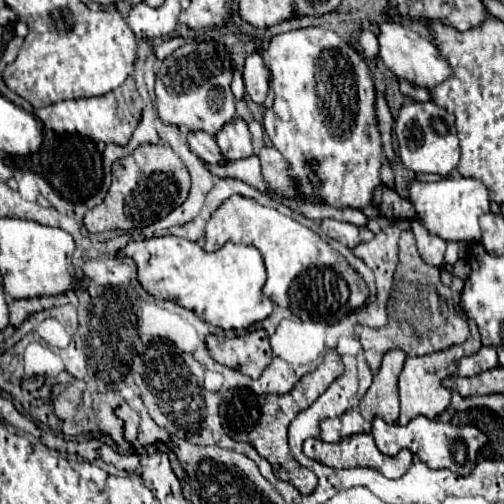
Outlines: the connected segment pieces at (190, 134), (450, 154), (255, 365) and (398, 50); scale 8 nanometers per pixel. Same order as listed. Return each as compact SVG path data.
M187 131L187 145L189 149L207 163L223 163L223 155L219 153L219 147L215 143L213 135L207 135L205 131Z
M431 101L403 105L397 117L395 133L399 143L397 155L407 169L415 173L435 173L441 177L449 177L457 169L461 153L459 153L459 139L455 129L455 115L443 111L443 107Z
M257 329L241 337L225 339L217 335L207 335L207 349L217 363L231 369L239 369L251 379L257 379L271 361L269 337L263 329Z
M395 21L379 23L377 37L379 37L379 47L381 47L379 57L397 77L403 77L403 79L411 81L413 85L427 89L427 87L439 85L441 81L445 81L451 75L451 67L447 67L445 59L437 53L435 45L431 45L427 39L423 39L421 35L417 35L403 23L395 23Z

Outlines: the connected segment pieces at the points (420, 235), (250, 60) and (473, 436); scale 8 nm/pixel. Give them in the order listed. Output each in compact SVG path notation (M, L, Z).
M417 219L411 221L411 227L413 227L413 235L415 235L415 241L417 241L417 249L419 253L423 255L423 261L427 265L433 265L433 267L443 267L445 261L443 261L443 255L445 255L445 247L447 247L447 241L429 233L425 229L425 225Z
M251 53L245 59L243 67L243 81L245 81L245 91L247 95L257 103L263 105L265 95L267 95L267 85L269 85L269 71L263 65L263 59L259 53Z
M415 417L409 425L401 427L401 425L387 425L383 419L373 419L373 437L375 443L379 447L379 451L383 455L397 455L401 449L409 449L411 453L415 453L427 467L431 469L449 469L461 477L467 477L475 465L477 465L477 455L479 449L487 443L485 433L481 433L477 427L473 425L465 425L465 427L455 427L451 423L441 423L435 419L427 419L427 417Z

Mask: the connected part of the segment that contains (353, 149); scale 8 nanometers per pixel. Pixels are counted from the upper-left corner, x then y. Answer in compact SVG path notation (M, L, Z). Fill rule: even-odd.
M323 27L295 29L277 35L271 39L263 57L273 75L275 91L275 103L267 109L263 125L273 147L279 149L289 163L289 175L297 183L297 191L307 199L321 199L335 209L371 207L375 189L383 185L379 169L385 157L375 113L375 79L365 59L343 37Z

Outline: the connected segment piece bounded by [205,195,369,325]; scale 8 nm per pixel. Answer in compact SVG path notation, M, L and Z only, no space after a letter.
M233 195L227 199L211 215L205 233L207 251L217 251L229 241L259 249L267 267L267 283L263 293L279 307L291 309L291 313L303 321L333 325L367 303L367 283L337 251L331 249L324 233L319 235L277 209L259 205L255 199L243 195Z

